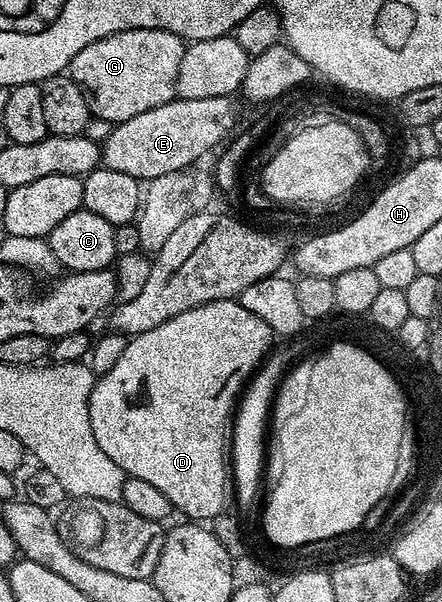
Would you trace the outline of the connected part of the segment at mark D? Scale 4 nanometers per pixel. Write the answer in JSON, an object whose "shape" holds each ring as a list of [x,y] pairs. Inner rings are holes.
{"shape":[[[213,300],[211,304],[162,322],[162,326],[154,330],[131,337],[128,340],[132,348],[130,356],[134,356],[136,364],[144,362],[144,374],[150,374],[138,376],[136,384],[138,394],[146,394],[148,382],[148,410],[132,410],[136,424],[124,420],[124,424],[92,427],[100,449],[124,473],[156,487],[176,512],[185,512],[183,515],[189,521],[211,521],[226,508],[224,495],[230,492],[226,429],[246,381],[265,359],[270,339],[262,318],[248,312],[248,324],[236,320],[232,302]],[[203,336],[208,339],[209,353],[200,349]]]}

